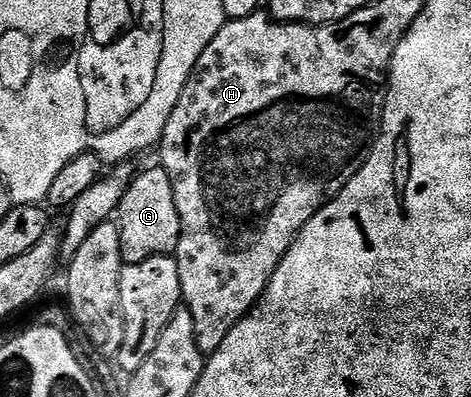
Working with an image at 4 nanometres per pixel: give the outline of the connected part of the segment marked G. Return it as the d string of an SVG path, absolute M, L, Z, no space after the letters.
M155 164L152 170L143 170L130 179L126 193L119 202L117 221L121 232L121 256L126 265L141 264L159 254L174 255L181 236L181 220L177 212L177 200L173 196L173 184L162 165Z

